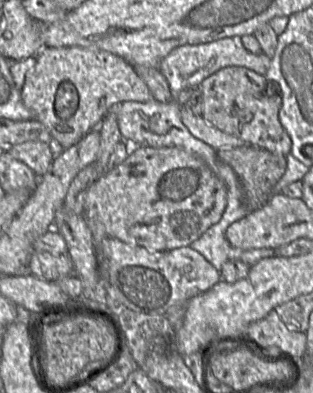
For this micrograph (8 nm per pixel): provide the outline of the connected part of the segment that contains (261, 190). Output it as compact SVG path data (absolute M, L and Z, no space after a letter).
M249 144L219 150L217 157L236 173L242 185L248 213L268 202L287 167L286 156Z

